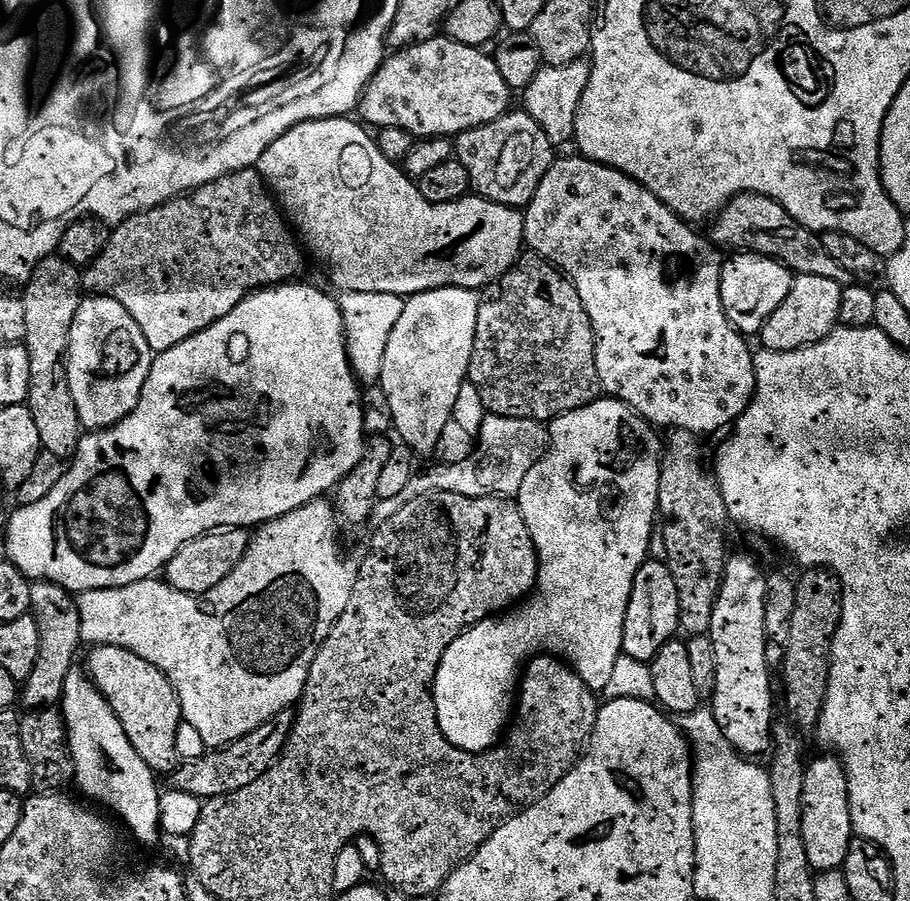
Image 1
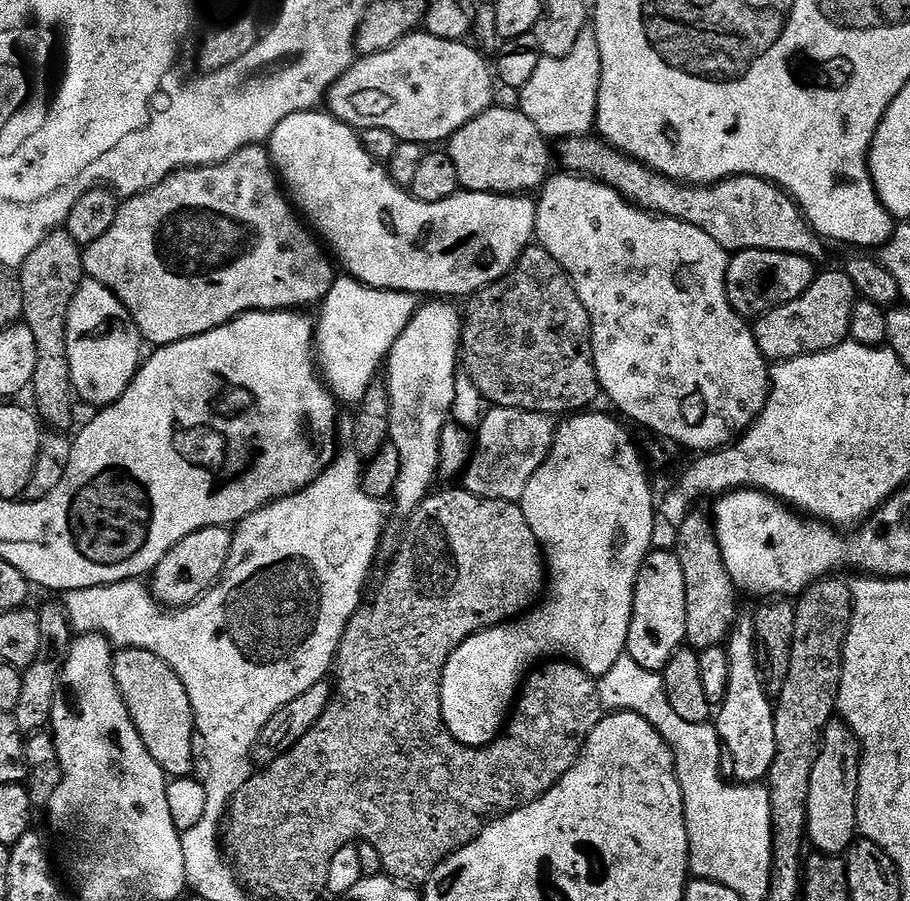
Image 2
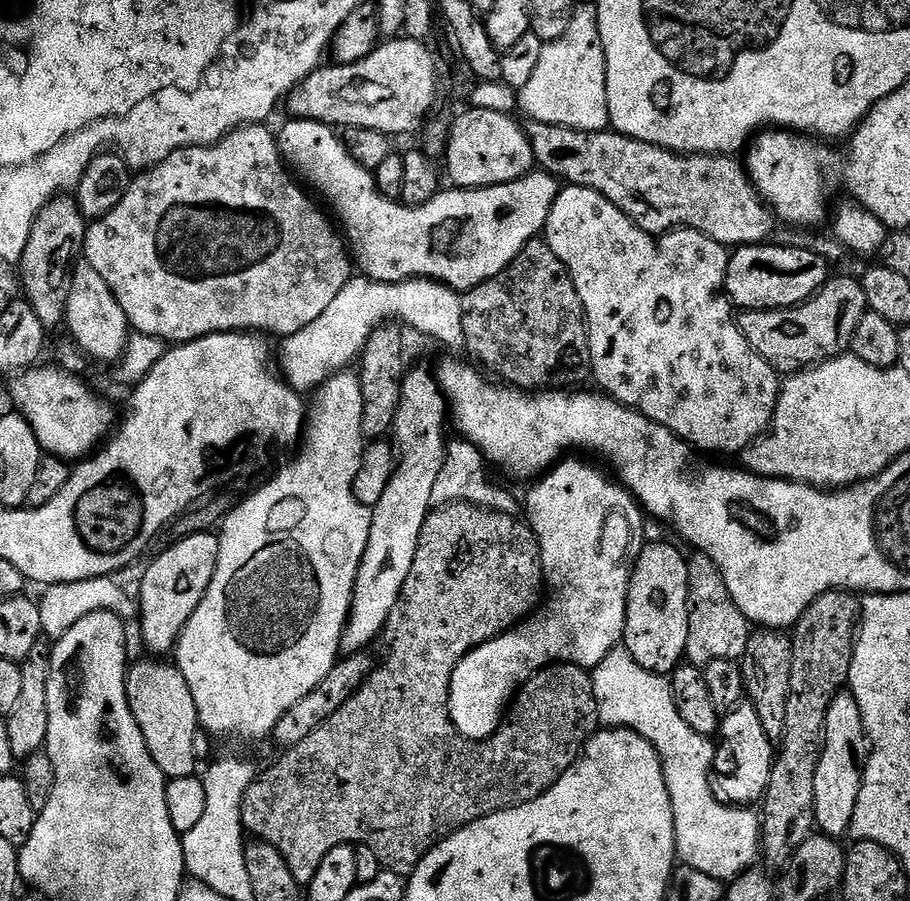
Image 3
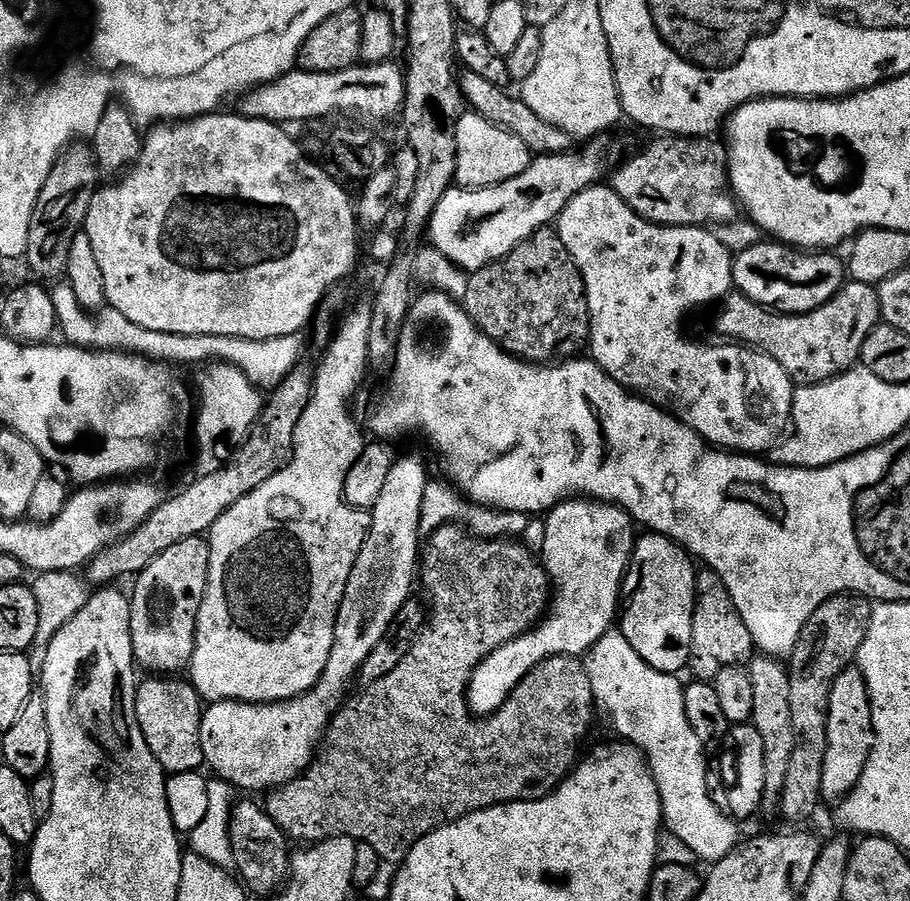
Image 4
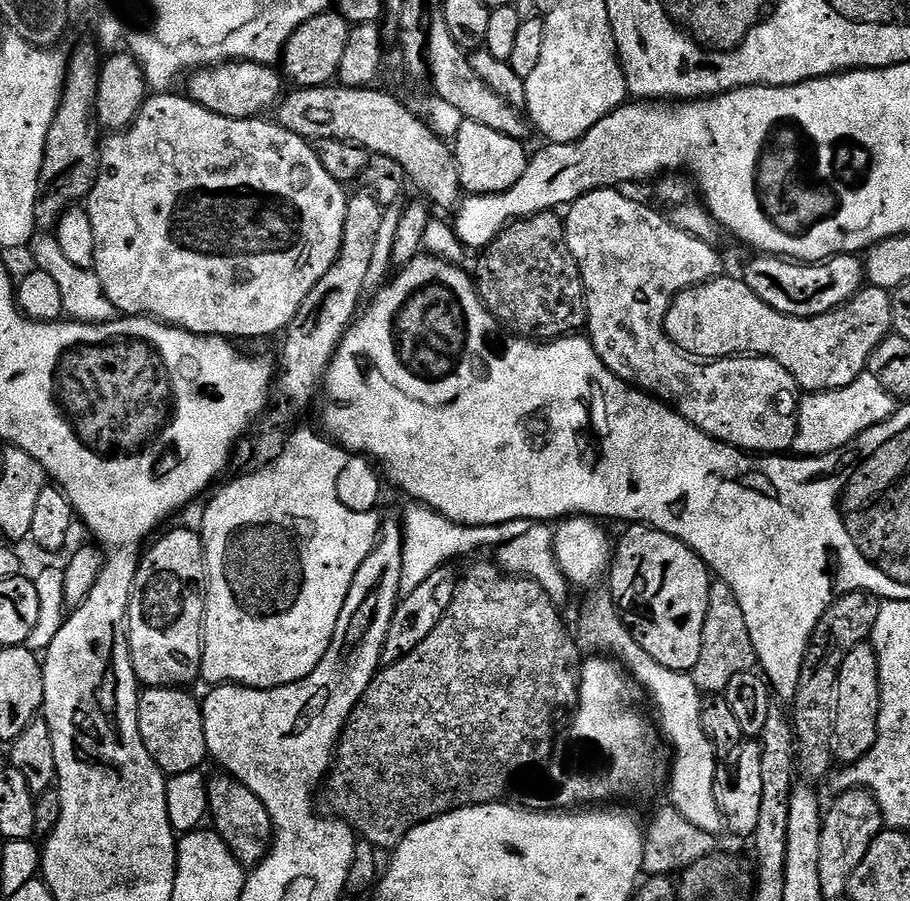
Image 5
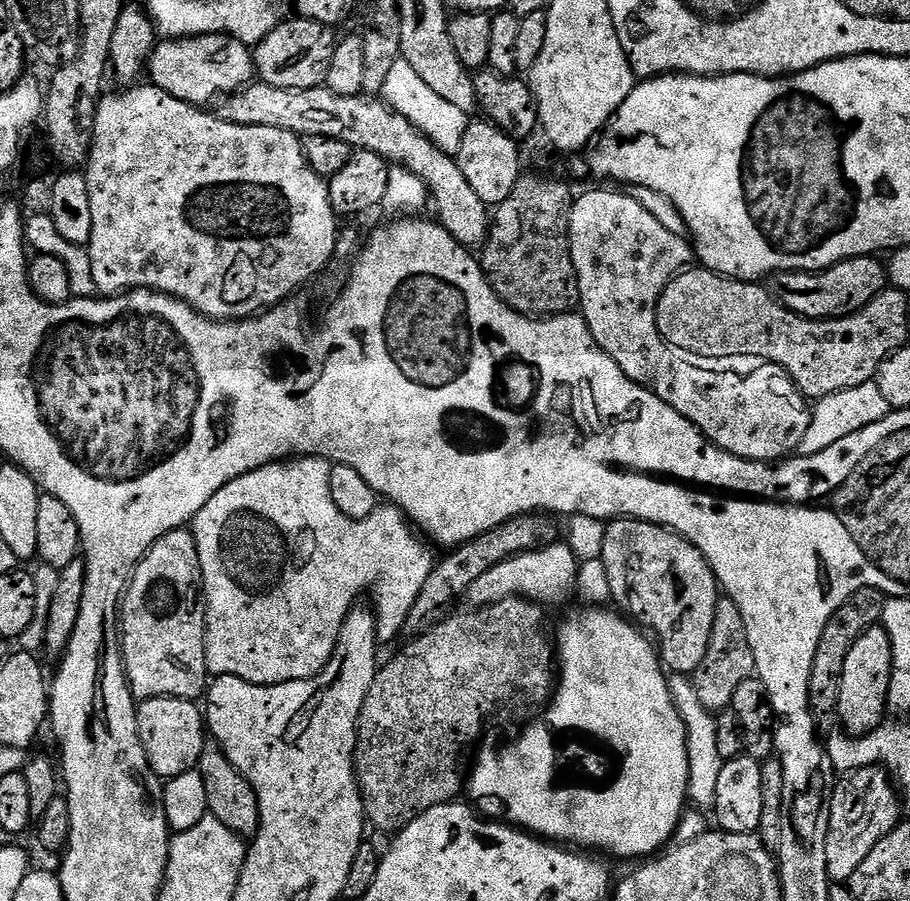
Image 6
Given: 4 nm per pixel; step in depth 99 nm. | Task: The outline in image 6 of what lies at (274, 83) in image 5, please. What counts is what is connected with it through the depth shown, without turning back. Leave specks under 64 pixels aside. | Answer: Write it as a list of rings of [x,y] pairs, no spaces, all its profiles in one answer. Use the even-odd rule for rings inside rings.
[[[206,33],[204,36],[181,36],[179,39],[164,38],[152,49],[146,61],[146,76],[155,87],[166,94],[178,98],[187,104],[208,106],[208,103],[219,101],[230,96],[241,88],[247,88],[257,79],[256,58],[253,49],[232,35]]]

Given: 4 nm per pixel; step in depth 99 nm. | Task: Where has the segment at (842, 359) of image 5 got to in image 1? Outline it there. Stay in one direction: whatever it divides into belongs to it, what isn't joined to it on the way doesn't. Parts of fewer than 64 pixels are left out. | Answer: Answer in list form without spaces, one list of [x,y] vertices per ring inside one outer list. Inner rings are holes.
[[[797,275],[790,286],[790,294],[782,306],[770,314],[758,340],[769,352],[793,352],[825,340],[840,324],[844,288],[834,278],[814,278]]]

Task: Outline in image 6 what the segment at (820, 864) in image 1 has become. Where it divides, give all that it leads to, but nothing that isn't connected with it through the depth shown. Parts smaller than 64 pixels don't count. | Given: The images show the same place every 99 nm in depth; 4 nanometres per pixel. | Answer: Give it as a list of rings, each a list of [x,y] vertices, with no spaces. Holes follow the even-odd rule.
[[[882,626],[867,628],[854,642],[850,655],[846,658],[846,666],[842,666],[842,678],[838,690],[838,706],[836,715],[838,724],[845,728],[845,733],[853,737],[865,736],[876,730],[884,721],[888,710],[888,695],[890,694],[890,678],[894,650],[890,642],[890,634]]]

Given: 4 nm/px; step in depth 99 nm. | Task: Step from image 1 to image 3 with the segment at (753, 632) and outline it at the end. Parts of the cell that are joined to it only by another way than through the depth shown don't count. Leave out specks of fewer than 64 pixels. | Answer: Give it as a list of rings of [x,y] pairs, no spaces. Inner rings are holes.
[[[749,702],[739,704],[733,712],[727,713],[720,721],[718,733],[718,747],[716,750],[716,763],[714,765],[715,775],[712,776],[712,793],[716,800],[723,804],[733,806],[752,806],[763,801],[764,792],[768,789],[770,774],[772,773],[772,762],[774,759],[774,741],[762,730],[761,719],[758,713]]]

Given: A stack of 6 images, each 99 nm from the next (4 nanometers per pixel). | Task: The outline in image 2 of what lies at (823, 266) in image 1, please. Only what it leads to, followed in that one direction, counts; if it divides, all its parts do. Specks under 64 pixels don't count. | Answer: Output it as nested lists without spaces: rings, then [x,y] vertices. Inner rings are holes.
[[[596,134],[566,136],[557,144],[560,145],[557,148],[555,145],[554,156],[565,173],[599,180],[644,212],[698,226],[698,230],[710,234],[710,238],[714,238],[714,242],[730,254],[766,250],[817,258],[826,247],[825,241],[805,220],[795,200],[783,188],[777,188],[768,180],[757,176],[731,176],[729,180],[720,180],[717,184],[681,184],[679,180],[671,180],[653,168],[647,168],[625,152],[619,152]]]

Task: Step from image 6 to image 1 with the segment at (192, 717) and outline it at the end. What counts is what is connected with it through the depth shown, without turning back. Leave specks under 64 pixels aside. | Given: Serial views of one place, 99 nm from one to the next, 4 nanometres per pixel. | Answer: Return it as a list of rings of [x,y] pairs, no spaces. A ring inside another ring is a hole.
[[[101,644],[89,652],[92,653],[88,656],[86,671],[106,702],[110,702],[114,714],[118,714],[118,722],[122,722],[130,746],[138,750],[138,758],[157,774],[171,773],[181,759],[176,747],[180,744],[182,717],[178,694],[170,678],[166,678],[154,662],[146,662],[146,658],[138,658],[138,654],[125,648]]]

